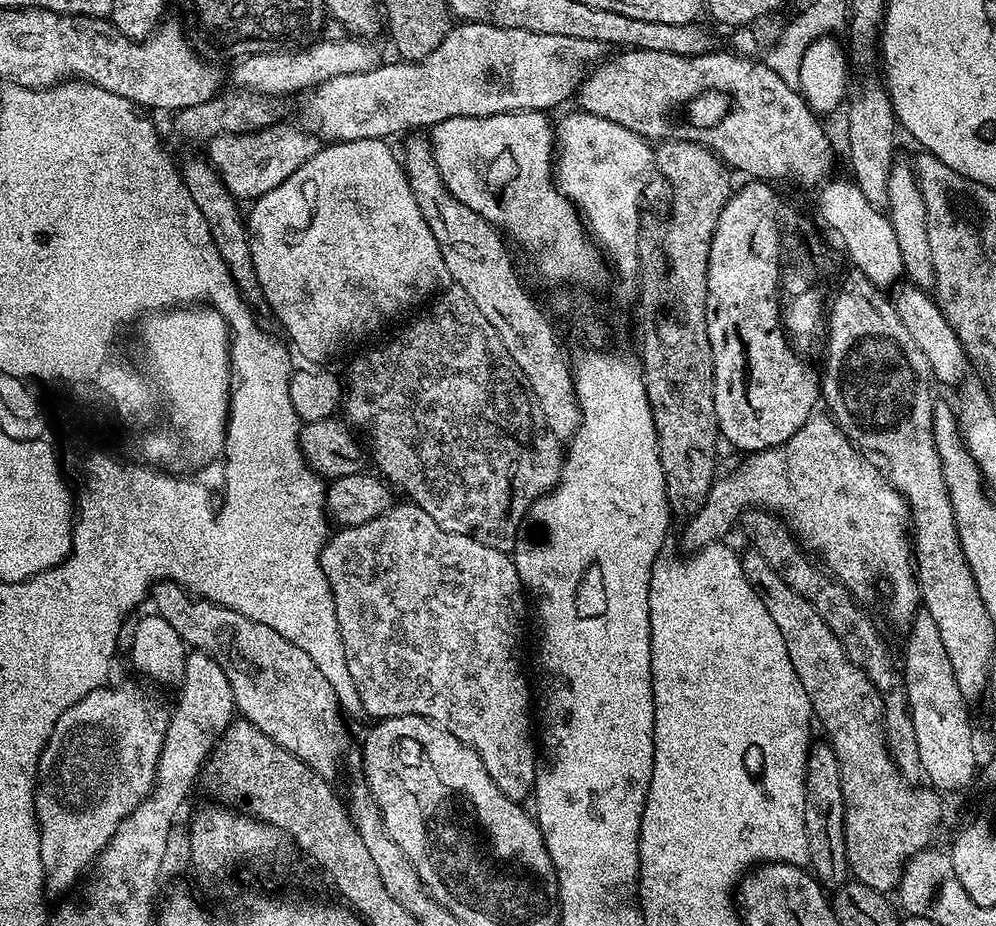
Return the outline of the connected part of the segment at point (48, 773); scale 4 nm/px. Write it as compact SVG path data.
M112 687L95 688L86 698L70 706L58 718L36 763L36 825L40 827L44 886L49 893L68 892L75 886L76 879L95 865L120 823L150 795L156 782L156 763L166 738L169 709L164 709L140 688Z

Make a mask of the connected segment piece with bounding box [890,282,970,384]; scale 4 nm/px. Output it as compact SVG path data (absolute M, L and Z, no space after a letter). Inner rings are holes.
M911 282L897 283L890 299L898 318L902 318L902 326L906 326L910 338L914 338L914 342L918 342L918 350L922 350L922 354L926 354L926 362L930 362L933 377L939 383L940 380L944 384L962 383L968 376L970 361L964 352L958 334L954 334L950 322L935 299L925 289L917 288Z

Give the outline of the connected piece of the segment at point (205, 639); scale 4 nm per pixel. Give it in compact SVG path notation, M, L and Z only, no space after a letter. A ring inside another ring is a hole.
M162 580L158 584L153 584L150 604L151 600L153 606L156 607L153 608L155 615L161 616L166 622L170 622L170 626L174 626L174 630L178 630L178 634L189 649L204 652L210 658L214 658L218 662L218 666L222 666L226 679L230 681L230 690L234 690L237 713L243 719L249 720L254 726L258 726L258 730L262 730L262 734L266 734L274 742L278 742L278 746L282 746L290 754L294 754L299 760L306 762L306 766L313 768L319 776L333 778L332 776L339 774L340 763L343 762L344 755L348 752L348 728L344 725L346 716L338 702L338 694L334 694L334 686L330 686L330 682L326 682L326 674L322 674L322 670L318 670L318 666L314 666L314 658L310 658L310 654L306 654L306 650L298 650L298 646L294 646L294 642L286 642L286 638L282 638L282 634L278 634L278 630L270 630L270 626L262 626L262 622L254 622L254 618L246 618L246 614L238 614L238 610L230 610L226 606L216 604L213 600L203 600L201 596L189 594L182 585L174 583L173 580Z

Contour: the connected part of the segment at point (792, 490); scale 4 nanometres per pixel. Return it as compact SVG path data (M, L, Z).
M813 414L784 444L761 452L749 452L729 476L721 475L713 483L703 506L685 523L688 525L684 528L682 544L686 551L693 552L707 544L723 541L741 513L759 506L783 517L801 545L845 584L849 592L860 594L876 579L885 580L888 583L888 616L894 623L907 626L922 608L912 555L908 504L887 475L836 427L831 415L823 415Z

